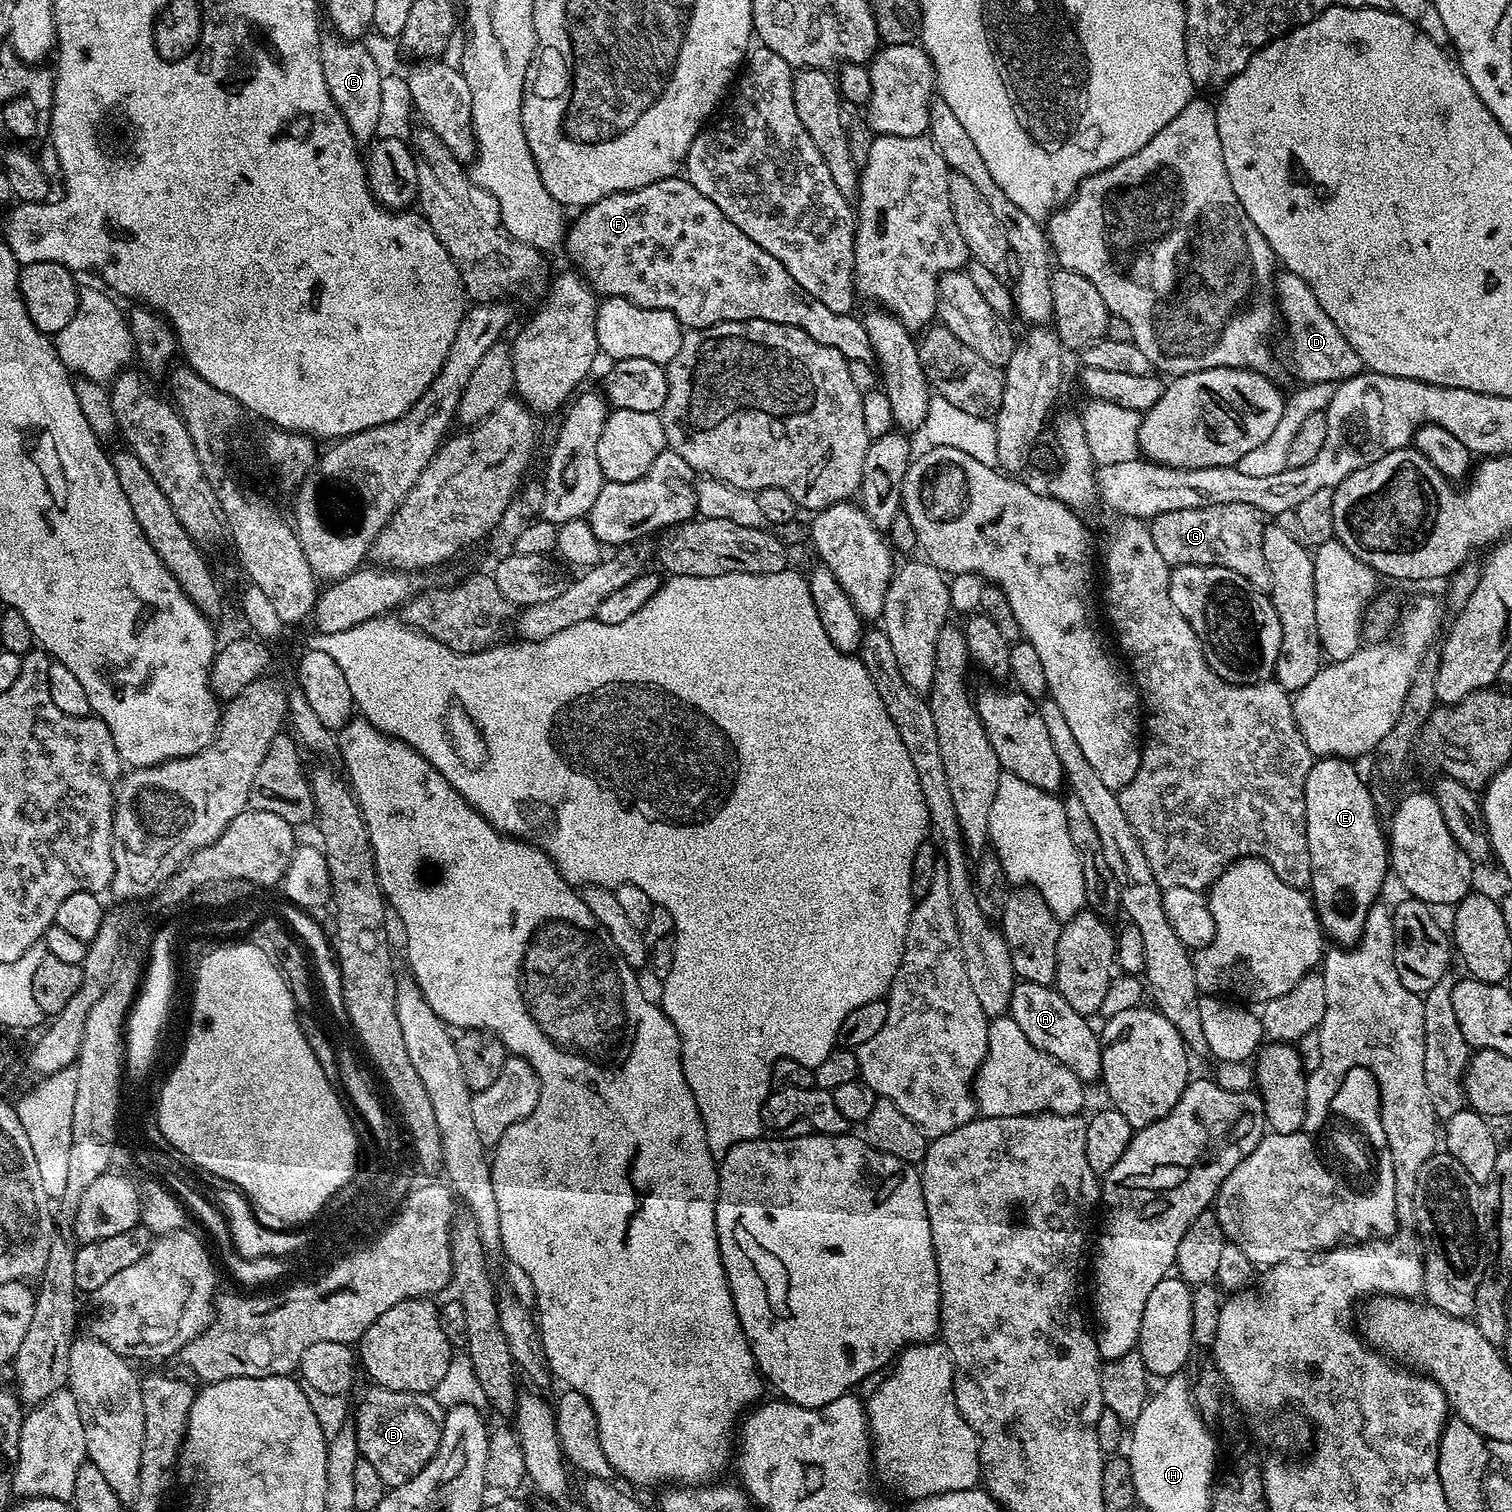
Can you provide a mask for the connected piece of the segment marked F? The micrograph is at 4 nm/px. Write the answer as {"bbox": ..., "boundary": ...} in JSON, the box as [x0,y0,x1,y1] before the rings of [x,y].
{"bbox":[566,175,873,361],"boundary":[[[675,175],[658,182],[650,182],[646,186],[635,188],[632,192],[615,192],[609,196],[603,196],[598,202],[587,205],[581,212],[584,213],[573,224],[571,221],[566,228],[568,256],[572,259],[573,265],[571,264],[571,267],[579,273],[584,283],[601,297],[617,296],[618,298],[626,298],[643,308],[670,310],[670,314],[674,314],[674,318],[678,318],[681,325],[688,330],[708,328],[712,324],[721,324],[727,320],[778,322],[779,324],[802,329],[806,334],[810,334],[810,338],[814,338],[814,342],[822,342],[826,346],[838,350],[849,361],[871,361],[873,359],[872,339],[866,334],[863,319],[856,317],[855,320],[855,315],[846,312],[835,312],[830,310],[830,306],[822,306],[822,302],[818,302],[818,298],[814,298],[814,294],[810,294],[802,286],[798,286],[798,282],[794,282],[794,278],[790,278],[786,266],[782,266],[782,262],[778,262],[778,258],[774,258],[774,254],[766,254],[766,250],[762,250],[762,246],[758,246],[758,242],[746,238],[746,234],[742,234],[742,230],[738,230],[738,226],[734,226],[734,222],[730,222],[730,218],[726,218],[722,214],[722,210],[718,210],[718,206],[714,206],[714,202],[710,202],[710,198],[706,198],[706,194],[699,192],[687,178]]]}

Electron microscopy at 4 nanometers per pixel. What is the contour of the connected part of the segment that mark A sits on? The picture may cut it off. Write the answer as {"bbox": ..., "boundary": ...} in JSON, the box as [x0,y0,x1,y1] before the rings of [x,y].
{"bbox":[1008,980,1102,1082],"boundary":[[[1020,980],[1014,986],[1010,994],[1010,1006],[1008,1012],[1014,1022],[1018,1022],[1018,1027],[1022,1029],[1022,1034],[1038,1046],[1050,1058],[1062,1062],[1078,1074],[1078,1078],[1085,1082],[1091,1080],[1099,1081],[1102,1076],[1102,1054],[1100,1053],[1100,1038],[1097,1029],[1091,1028],[1089,1017],[1078,1014],[1078,1010],[1073,1010],[1070,1002],[1062,998],[1062,994],[1056,991],[1055,987]]]}

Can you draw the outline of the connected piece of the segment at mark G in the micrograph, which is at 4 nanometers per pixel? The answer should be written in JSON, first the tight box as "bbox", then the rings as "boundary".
{"bbox":[1150,504,1271,586],"boundary":[[[1219,504],[1202,510],[1174,510],[1151,521],[1150,531],[1158,554],[1166,558],[1169,566],[1178,564],[1213,564],[1219,568],[1242,574],[1253,586],[1271,585],[1266,554],[1262,554],[1265,517],[1254,506],[1245,504]]]}

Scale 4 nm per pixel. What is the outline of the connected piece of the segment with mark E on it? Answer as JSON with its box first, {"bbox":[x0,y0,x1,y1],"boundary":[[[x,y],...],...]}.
{"bbox":[1304,758,1390,946],"boundary":[[[1320,758],[1313,763],[1310,774],[1306,778],[1306,790],[1304,797],[1306,798],[1306,838],[1310,846],[1310,866],[1312,867],[1312,882],[1310,885],[1310,895],[1313,904],[1316,906],[1316,917],[1320,919],[1320,927],[1329,937],[1332,936],[1337,945],[1352,946],[1360,939],[1362,930],[1366,926],[1366,918],[1370,914],[1372,905],[1381,899],[1380,887],[1384,884],[1384,875],[1389,875],[1390,872],[1390,844],[1386,839],[1386,832],[1380,829],[1380,820],[1378,809],[1375,802],[1372,800],[1372,794],[1369,785],[1364,785],[1362,777],[1356,773],[1355,763],[1349,762],[1344,758]]]}

